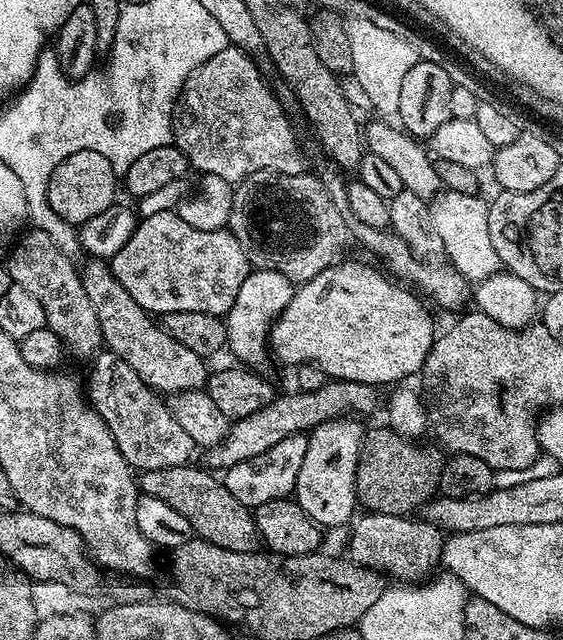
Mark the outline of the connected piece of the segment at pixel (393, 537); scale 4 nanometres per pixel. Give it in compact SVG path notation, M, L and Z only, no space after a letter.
M366 512L359 515L349 529L351 530L350 553L348 553L350 563L373 566L383 573L391 572L392 575L399 576L402 579L399 581L402 582L418 582L429 577L435 571L433 568L442 564L444 532L433 520L414 519L418 518L379 512Z

